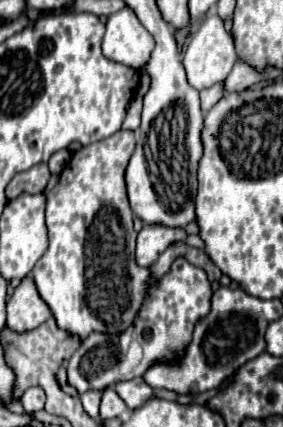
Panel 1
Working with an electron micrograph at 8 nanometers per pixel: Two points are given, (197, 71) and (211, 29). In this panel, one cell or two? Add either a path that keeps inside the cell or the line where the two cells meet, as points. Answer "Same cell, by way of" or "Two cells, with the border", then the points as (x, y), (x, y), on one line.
Same cell, by way of (200, 38)

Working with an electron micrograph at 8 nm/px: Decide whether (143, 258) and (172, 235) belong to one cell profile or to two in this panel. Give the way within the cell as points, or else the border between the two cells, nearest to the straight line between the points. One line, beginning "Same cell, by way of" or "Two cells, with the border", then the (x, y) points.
Same cell, by way of (155, 243)

